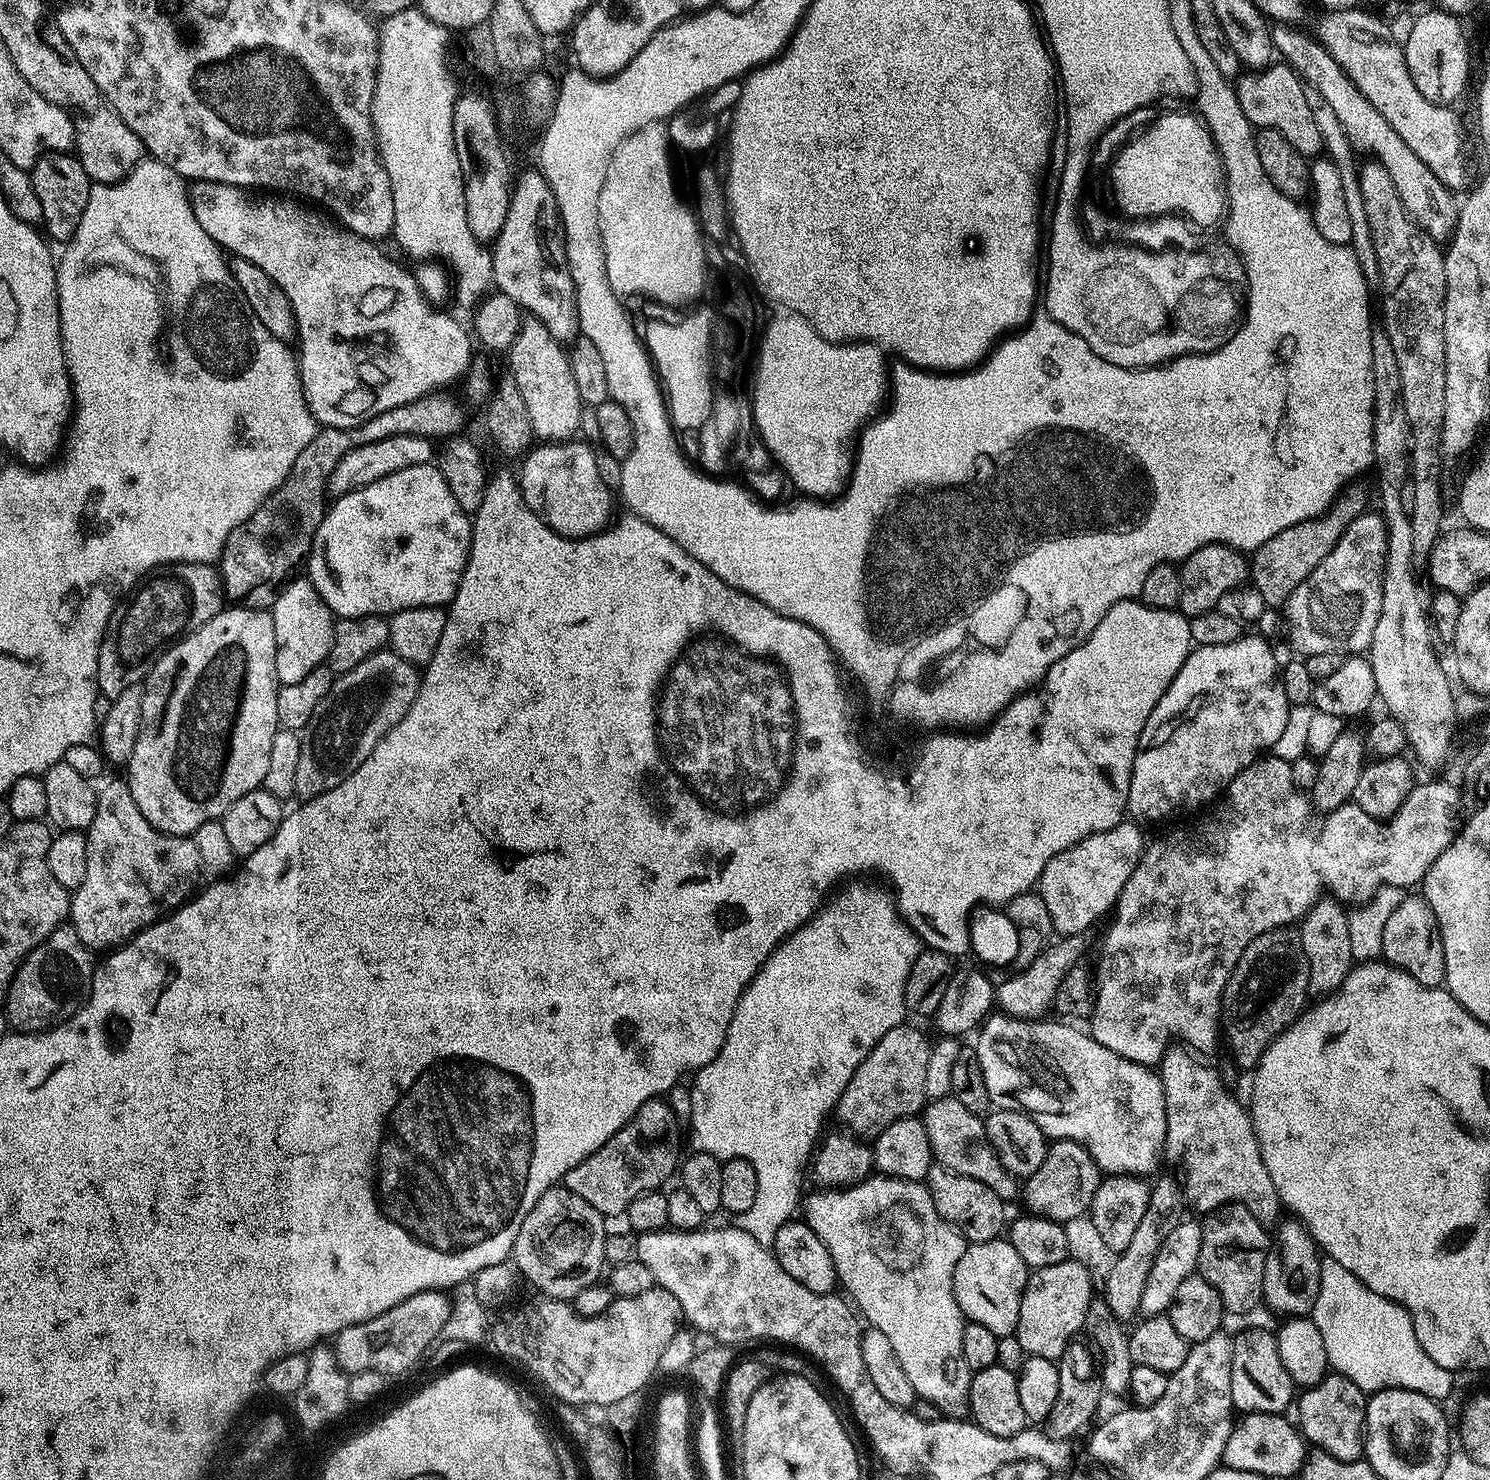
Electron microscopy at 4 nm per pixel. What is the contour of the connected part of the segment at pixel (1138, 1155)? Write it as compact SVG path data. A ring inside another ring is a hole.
M992 1014L984 1021L974 1047L978 1062L982 1062L982 1076L986 1078L986 1090L990 1090L993 1105L1019 1108L1031 1114L1044 1135L1052 1140L1078 1142L1094 1158L1101 1173L1151 1177L1157 1171L1160 1151L1163 1153L1166 1148L1166 1102L1159 1075L1151 1067L1135 1064L1114 1054L1114 1050L1106 1050L1085 1029L1083 1032L1075 1028L1072 1025L1075 1023L1048 1019L1018 1020L1007 1014Z

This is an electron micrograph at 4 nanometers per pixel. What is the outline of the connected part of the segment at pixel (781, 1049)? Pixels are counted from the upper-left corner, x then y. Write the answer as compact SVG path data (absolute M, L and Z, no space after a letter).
M845 883L839 889L841 892L836 897L833 895L811 920L807 920L802 927L789 934L785 940L780 941L779 946L768 955L768 961L756 971L755 978L745 986L744 993L740 996L740 1001L728 1027L728 1033L724 1038L722 1050L706 1067L695 1073L693 1080L696 1081L690 1084L692 1093L690 1123L692 1123L693 1144L691 1147L697 1152L705 1152L715 1156L721 1162L745 1160L750 1162L750 1166L754 1166L754 1170L758 1174L760 1189L758 1190L758 1198L754 1198L754 1206L750 1206L750 1210L742 1213L744 1220L742 1227L746 1234L750 1234L759 1244L765 1246L772 1245L781 1226L797 1215L798 1205L802 1200L800 1183L804 1180L804 1172L806 1176L810 1157L821 1139L820 1127L823 1126L824 1119L830 1116L830 1113L835 1109L836 1103L840 1101L842 1090L846 1090L850 1078L854 1078L854 1070L858 1070L858 1066L866 1058L866 1054L870 1054L870 1050L874 1050L874 1046L880 1041L882 1034L887 1034L889 1030L894 1030L900 1024L905 1023L908 976L911 973L911 967L914 966L915 960L922 951L920 937L902 919L891 891L883 892L882 889L875 888L872 884L847 884Z

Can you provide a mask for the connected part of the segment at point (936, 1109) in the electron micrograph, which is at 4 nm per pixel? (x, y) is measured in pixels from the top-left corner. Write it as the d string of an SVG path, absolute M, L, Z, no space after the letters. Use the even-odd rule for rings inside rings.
M949 1094L937 1100L928 1100L922 1109L922 1119L935 1163L958 1174L966 1174L966 1178L978 1178L978 1182L986 1182L986 1186L990 1186L990 1190L994 1190L994 1194L1006 1202L1012 1202L1015 1196L1017 1199L1021 1195L1022 1188L1017 1177L1008 1173L992 1148L983 1119L970 1114L970 1110L966 1110L966 1106L962 1106L955 1096Z

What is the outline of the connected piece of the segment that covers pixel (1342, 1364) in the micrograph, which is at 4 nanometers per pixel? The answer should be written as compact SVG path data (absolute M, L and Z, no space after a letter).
M1321 1259L1318 1298L1310 1319L1322 1334L1331 1371L1350 1378L1364 1393L1401 1388L1414 1390L1437 1402L1444 1402L1451 1394L1453 1373L1438 1366L1438 1362L1422 1350L1408 1311L1390 1298L1374 1294L1374 1290L1350 1274L1342 1262Z

